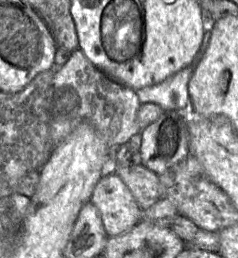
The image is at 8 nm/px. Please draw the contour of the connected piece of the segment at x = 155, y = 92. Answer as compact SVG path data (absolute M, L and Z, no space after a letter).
M197 54L189 66L164 81L135 90L140 103L157 104L163 111L188 111L190 105L188 82L201 58L202 54Z

